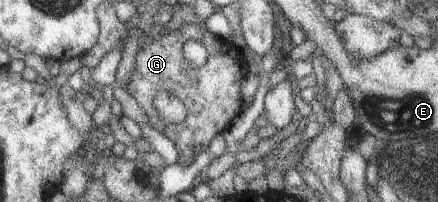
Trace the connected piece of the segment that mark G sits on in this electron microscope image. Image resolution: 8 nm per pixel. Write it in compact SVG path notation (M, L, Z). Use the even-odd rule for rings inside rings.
M183 23L178 29L157 40L139 37L140 49L137 50L134 70L126 86L133 100L140 106L147 124L171 140L176 148L176 163L187 166L199 151L208 148L215 133L221 133L232 124L232 118L243 109L240 93L240 80L246 73L246 54L243 48L233 41L216 39L209 31L195 23ZM187 41L202 44L207 51L205 62L193 68L183 58L182 46ZM159 91L167 91L186 108L186 117L180 123L167 123L158 116L153 101Z

